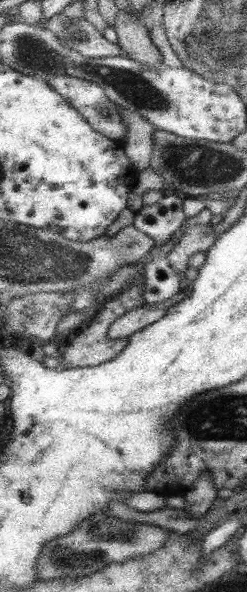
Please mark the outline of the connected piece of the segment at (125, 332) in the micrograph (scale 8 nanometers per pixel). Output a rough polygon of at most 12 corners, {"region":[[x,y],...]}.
{"region":[[170,308],[133,309],[111,327],[116,340],[164,319]]}

